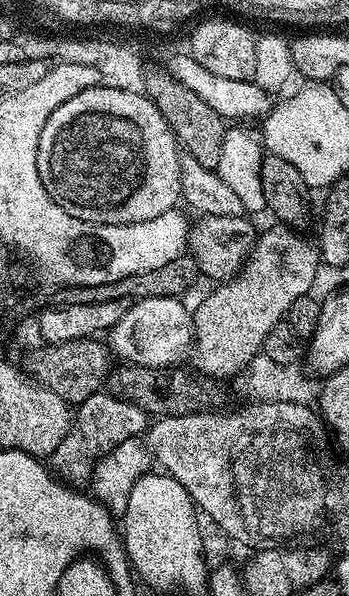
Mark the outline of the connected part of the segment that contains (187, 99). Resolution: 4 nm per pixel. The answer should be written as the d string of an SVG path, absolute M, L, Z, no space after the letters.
M166 68L153 71L151 69L146 76L145 95L158 107L161 115L165 115L165 123L169 123L182 148L189 155L193 155L197 163L201 163L207 169L218 170L223 160L221 143L228 131L225 118L217 115L217 111L213 111L213 107L209 107L209 103L201 99L201 95L189 91L189 87L185 87L185 83L181 83Z

